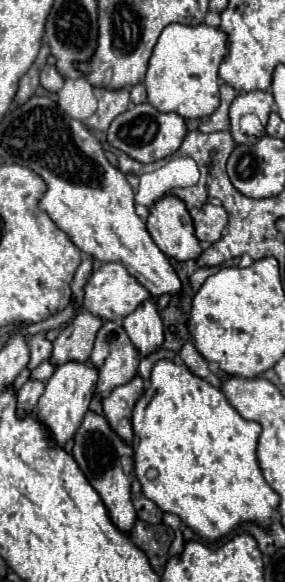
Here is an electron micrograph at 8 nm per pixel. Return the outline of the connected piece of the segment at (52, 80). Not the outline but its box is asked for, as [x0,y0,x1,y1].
[40,64,64,92]

